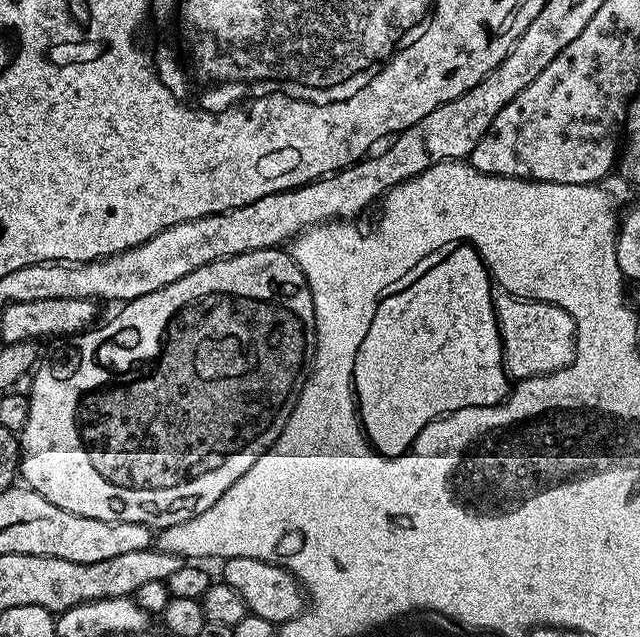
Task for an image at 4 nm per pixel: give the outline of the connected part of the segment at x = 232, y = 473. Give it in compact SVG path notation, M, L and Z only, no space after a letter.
M277 247L234 255L206 267L198 267L198 271L190 271L190 275L170 283L170 287L150 291L150 295L129 301L121 309L124 310L117 317L110 318L104 326L101 324L79 334L71 342L73 345L61 355L61 365L51 369L41 364L31 374L32 390L26 393L28 418L18 434L18 473L22 481L24 477L23 484L27 488L42 495L42 499L50 499L50 503L54 503L54 507L62 507L62 511L86 519L142 523L151 525L153 530L165 531L214 507L214 503L218 503L218 499L222 499L222 495L226 495L226 491L230 491L230 487L238 483L238 479L242 479L250 467L254 467L256 460L276 442L286 427L292 408L296 406L296 398L304 387L306 370L316 348L314 303L310 287L291 252Z

